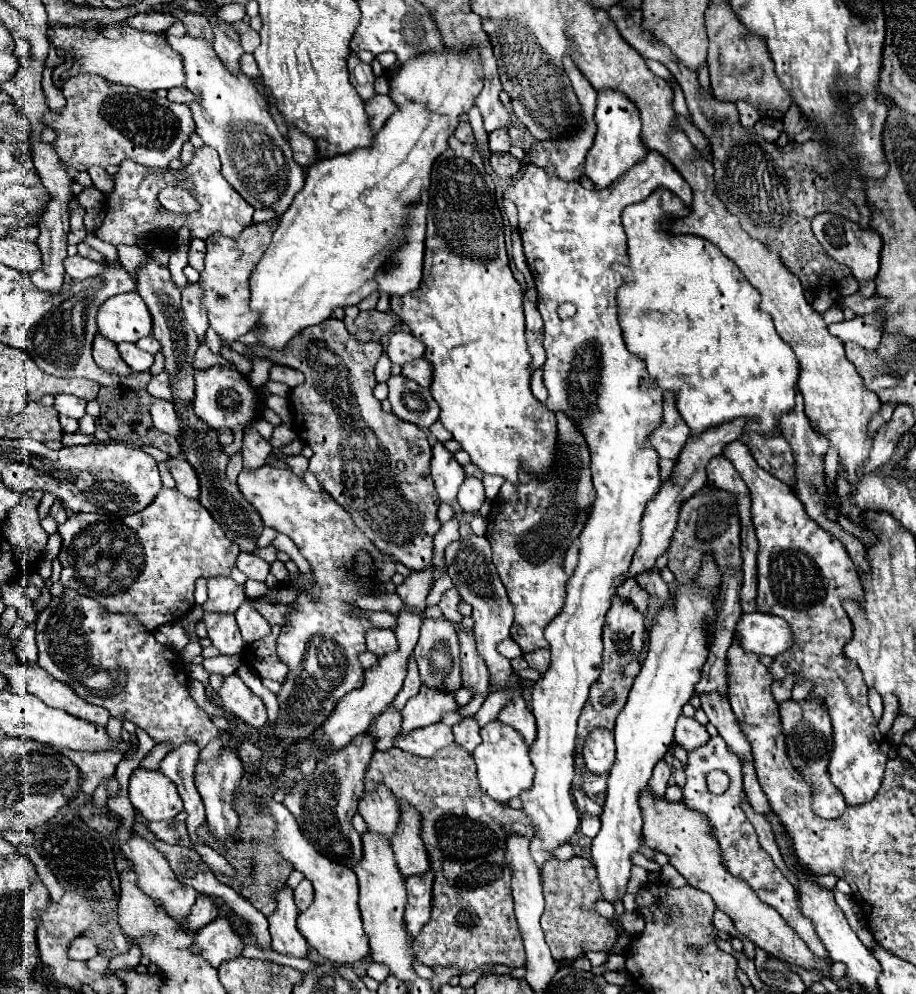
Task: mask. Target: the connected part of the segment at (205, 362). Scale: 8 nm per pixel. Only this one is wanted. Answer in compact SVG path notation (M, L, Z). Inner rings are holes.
M206 344L199 345L196 350L196 368L194 370L207 369L216 364L232 366L232 363L222 356L212 353Z

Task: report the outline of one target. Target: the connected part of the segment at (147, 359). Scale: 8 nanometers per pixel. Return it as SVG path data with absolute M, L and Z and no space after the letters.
M119 343L117 345L123 361L133 369L133 371L149 371L149 367L153 365L153 355L151 353L143 353L135 343Z

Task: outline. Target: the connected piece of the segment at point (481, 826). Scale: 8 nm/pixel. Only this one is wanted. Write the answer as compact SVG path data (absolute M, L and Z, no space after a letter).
M457 743L441 749L435 757L423 759L401 751L397 747L381 753L375 751L373 759L365 771L365 793L373 793L381 783L395 795L399 807L411 805L421 815L421 839L425 843L431 869L435 873L433 881L433 909L431 919L425 929L415 937L413 951L417 961L427 967L457 967L463 973L471 973L483 965L507 965L507 967L525 967L525 949L517 929L513 913L513 895L511 895L511 869L505 863L505 843L509 835L533 835L527 815L515 811L509 805L501 805L487 795L483 797L473 757L463 751Z

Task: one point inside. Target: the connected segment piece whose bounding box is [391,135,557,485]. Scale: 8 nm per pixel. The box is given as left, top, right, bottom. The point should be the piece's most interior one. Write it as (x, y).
(468, 310)

